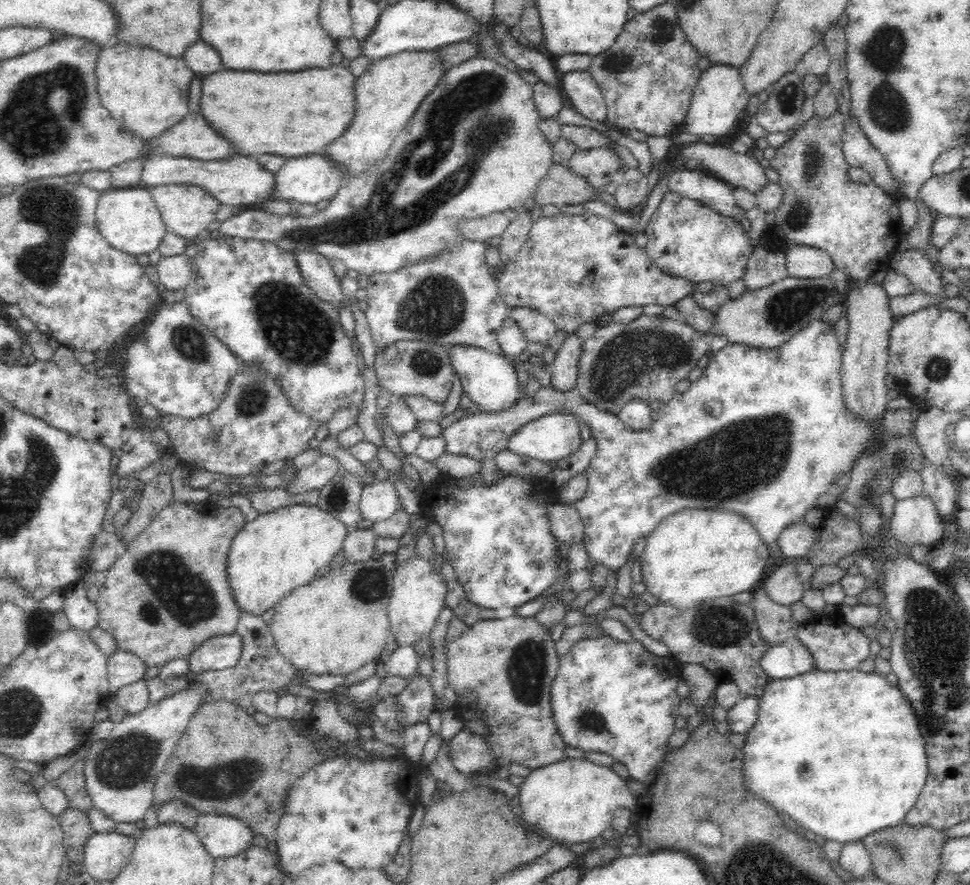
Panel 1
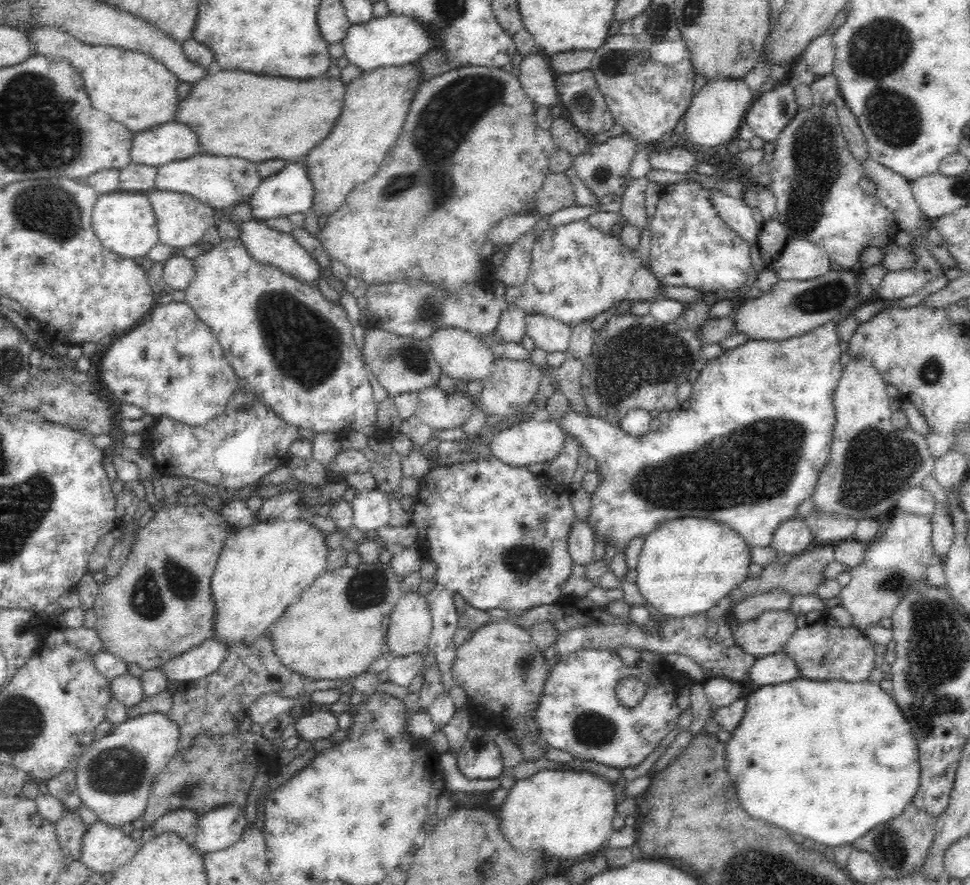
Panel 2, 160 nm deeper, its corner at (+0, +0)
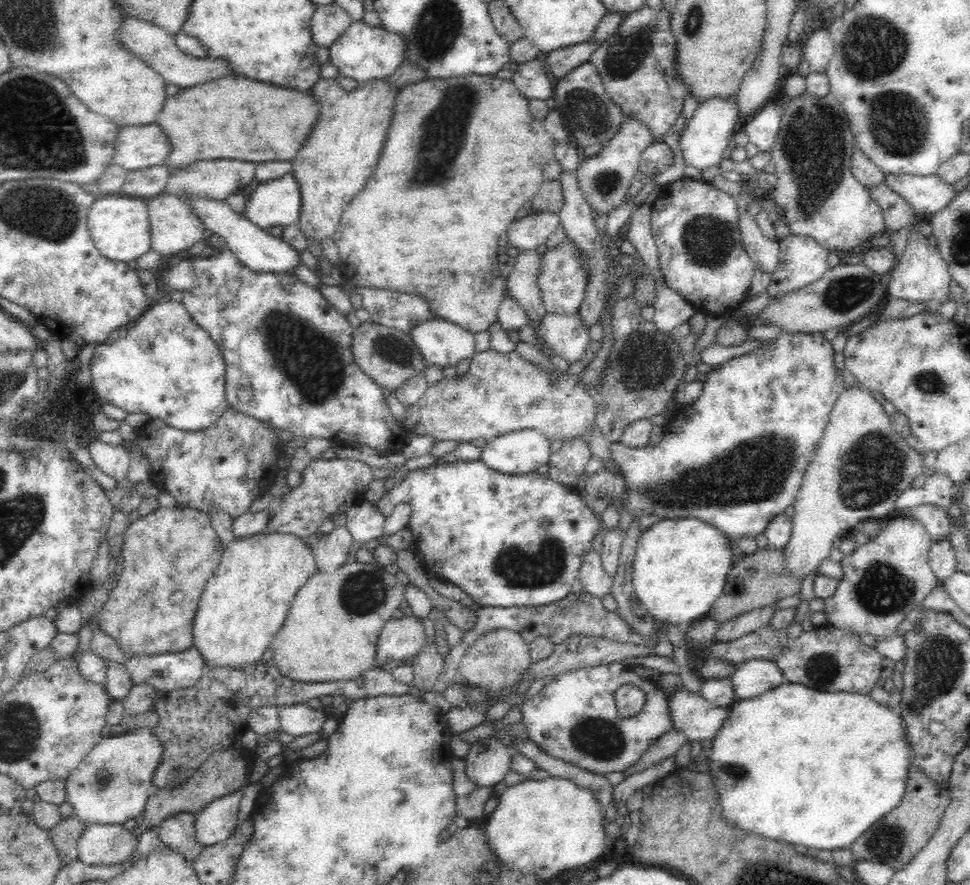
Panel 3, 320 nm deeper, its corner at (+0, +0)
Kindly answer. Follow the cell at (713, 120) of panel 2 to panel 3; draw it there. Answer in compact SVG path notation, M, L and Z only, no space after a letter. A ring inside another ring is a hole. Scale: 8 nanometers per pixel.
M735 96L728 99L710 98L699 104L693 116L687 120L684 130L679 134L685 166L702 171L719 165L728 154L729 139L740 128L741 122Z

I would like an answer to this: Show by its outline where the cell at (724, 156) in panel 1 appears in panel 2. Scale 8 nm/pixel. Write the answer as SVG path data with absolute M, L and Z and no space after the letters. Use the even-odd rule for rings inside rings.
M668 148L650 154L650 170L669 170L678 174L687 174L695 170L698 162L696 154L686 148Z

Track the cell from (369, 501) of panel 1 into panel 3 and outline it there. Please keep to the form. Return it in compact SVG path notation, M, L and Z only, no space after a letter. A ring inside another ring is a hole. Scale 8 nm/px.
M367 500L351 506L343 520L346 529L352 535L352 542L358 543L359 546L364 546L365 543L382 536L384 522L384 515Z

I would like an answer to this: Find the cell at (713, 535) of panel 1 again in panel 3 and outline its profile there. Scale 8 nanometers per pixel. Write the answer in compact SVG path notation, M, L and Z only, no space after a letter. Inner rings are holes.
M660 519L648 530L641 532L633 562L633 592L638 601L647 610L647 619L659 620L662 623L691 623L706 615L714 602L722 595L728 572L732 569L732 548L729 538L716 527L700 519Z

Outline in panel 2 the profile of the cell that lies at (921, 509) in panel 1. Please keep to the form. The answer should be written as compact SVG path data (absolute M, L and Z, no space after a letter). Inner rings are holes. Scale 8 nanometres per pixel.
M894 508L890 513L890 524L881 537L876 537L872 542L864 544L864 559L860 564L848 569L851 575L851 582L841 588L837 597L840 598L838 606L844 607L853 618L853 627L864 633L864 630L872 628L883 619L892 618L894 609L898 608L900 602L908 598L908 592L918 588L922 580L926 581L927 570L935 562L934 549L932 544L931 520L924 515L916 515L910 511Z

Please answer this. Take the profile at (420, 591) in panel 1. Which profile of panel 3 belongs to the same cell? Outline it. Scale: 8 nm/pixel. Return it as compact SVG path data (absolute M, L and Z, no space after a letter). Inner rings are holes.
M398 614L382 629L377 642L373 668L383 668L394 661L404 661L422 648L426 632L419 617Z

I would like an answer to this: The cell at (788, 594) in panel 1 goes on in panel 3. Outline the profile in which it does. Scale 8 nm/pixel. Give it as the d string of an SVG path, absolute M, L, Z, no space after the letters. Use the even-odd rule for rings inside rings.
M766 605L755 608L746 613L739 614L731 620L719 624L713 637L714 642L730 642L748 634L754 634L756 630L766 627L774 614L774 605Z

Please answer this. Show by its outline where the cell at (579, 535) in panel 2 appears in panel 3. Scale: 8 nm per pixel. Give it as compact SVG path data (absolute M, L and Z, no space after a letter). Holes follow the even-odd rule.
M590 549L582 558L582 568L579 570L583 591L596 598L604 599L611 595L613 578L604 571L600 553Z

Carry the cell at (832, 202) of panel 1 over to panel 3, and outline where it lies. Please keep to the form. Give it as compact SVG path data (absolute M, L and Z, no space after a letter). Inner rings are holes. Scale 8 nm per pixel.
M804 91L786 102L777 142L770 150L777 183L768 196L782 209L782 217L790 227L791 236L811 237L828 251L836 250L841 255L856 252L871 236L886 232L878 203L872 200L868 189L855 179L851 171L855 144L850 120L842 104L832 94L816 97Z

